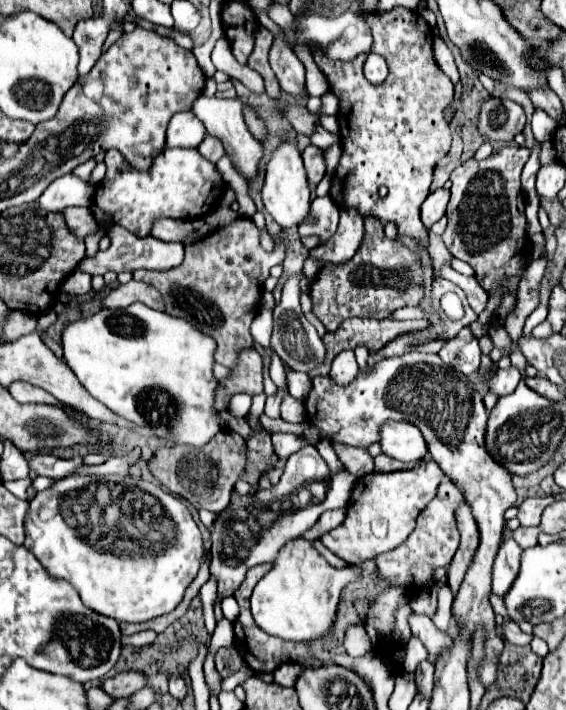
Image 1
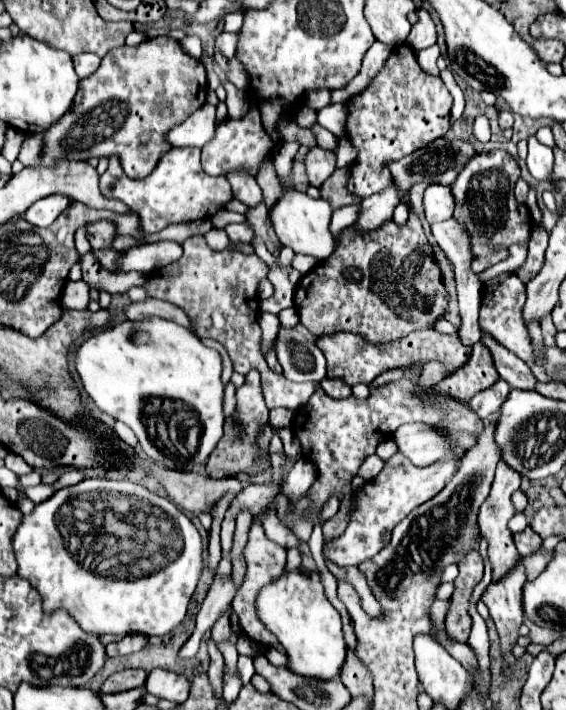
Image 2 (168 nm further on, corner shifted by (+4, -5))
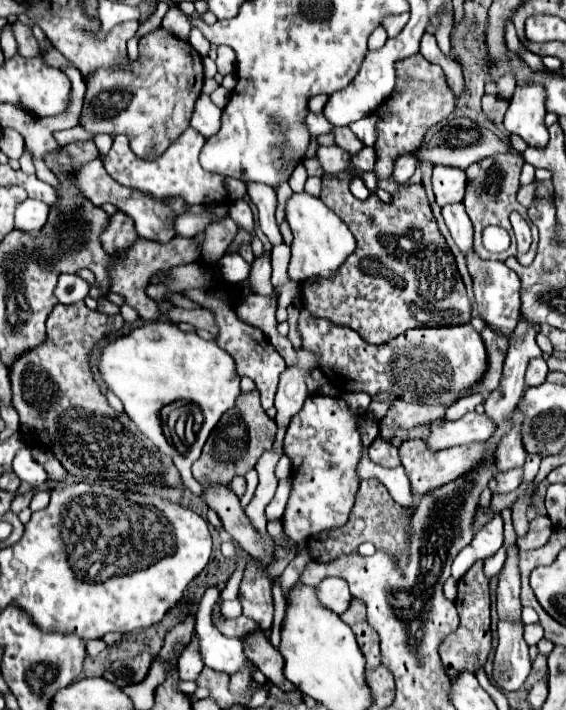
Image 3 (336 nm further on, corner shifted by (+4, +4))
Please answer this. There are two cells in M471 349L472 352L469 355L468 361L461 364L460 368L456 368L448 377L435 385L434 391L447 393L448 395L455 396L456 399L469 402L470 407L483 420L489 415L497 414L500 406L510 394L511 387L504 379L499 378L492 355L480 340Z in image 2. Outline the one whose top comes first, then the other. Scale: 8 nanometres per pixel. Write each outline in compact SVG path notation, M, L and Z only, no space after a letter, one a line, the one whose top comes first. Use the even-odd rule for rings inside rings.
M478 340L471 349L468 361L435 385L434 391L470 402L476 393L496 384L499 376L488 348Z
M499 378L496 384L476 393L470 399L470 407L472 407L482 420L489 415L495 415L510 394L510 390L510 384L504 381L504 379Z

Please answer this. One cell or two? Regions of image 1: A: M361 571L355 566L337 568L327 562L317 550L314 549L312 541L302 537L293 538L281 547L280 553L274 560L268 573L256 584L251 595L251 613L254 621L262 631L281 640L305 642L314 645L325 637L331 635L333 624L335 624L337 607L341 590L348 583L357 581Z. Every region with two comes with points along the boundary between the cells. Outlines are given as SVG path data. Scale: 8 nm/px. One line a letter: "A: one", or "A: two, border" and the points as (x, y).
A: one

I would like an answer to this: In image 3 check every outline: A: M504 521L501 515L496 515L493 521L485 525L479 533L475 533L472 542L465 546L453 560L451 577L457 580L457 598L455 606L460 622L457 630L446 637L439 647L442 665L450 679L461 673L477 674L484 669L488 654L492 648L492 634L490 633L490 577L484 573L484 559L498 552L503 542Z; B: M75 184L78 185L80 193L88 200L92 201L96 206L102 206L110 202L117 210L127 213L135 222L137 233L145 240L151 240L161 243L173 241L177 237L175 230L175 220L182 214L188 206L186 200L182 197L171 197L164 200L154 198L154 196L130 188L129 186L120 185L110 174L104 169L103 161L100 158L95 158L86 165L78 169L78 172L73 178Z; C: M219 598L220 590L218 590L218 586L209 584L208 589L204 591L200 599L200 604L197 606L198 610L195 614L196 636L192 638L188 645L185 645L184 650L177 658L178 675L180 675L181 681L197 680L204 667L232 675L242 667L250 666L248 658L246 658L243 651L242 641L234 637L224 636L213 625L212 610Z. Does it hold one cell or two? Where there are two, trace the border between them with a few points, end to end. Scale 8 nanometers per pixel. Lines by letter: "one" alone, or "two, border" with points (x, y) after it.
A: two, border (483, 559), (478, 559), (459, 578), (459, 581)
B: one
C: two, border (196, 634), (200, 650), (205, 666)

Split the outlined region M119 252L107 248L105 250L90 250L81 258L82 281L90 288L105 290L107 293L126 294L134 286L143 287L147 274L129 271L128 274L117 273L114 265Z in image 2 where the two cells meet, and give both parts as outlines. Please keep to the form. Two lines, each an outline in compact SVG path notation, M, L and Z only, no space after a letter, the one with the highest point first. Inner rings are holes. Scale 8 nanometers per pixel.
M107 248L105 250L93 251L94 255L96 255L96 259L102 267L108 269L108 271L114 271L114 265L117 260L117 256L119 256L119 252Z
M93 250L88 251L81 258L80 267L82 267L82 281L88 283L90 288L105 290L111 295L115 293L126 294L134 286L143 287L148 276L136 271L129 271L128 274L108 271L100 265Z

